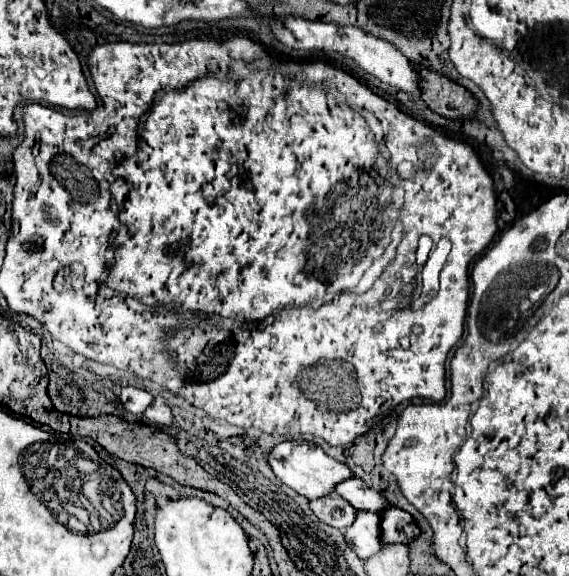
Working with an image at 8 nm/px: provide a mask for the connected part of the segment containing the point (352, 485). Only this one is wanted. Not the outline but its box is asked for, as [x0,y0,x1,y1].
[334,478,390,512]

